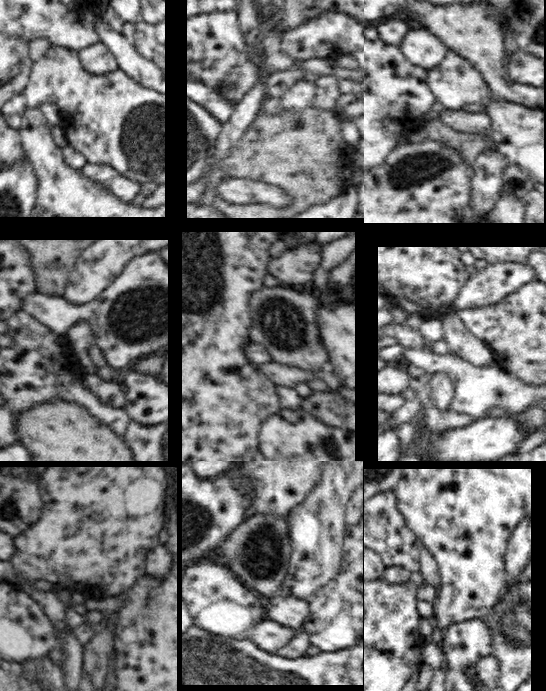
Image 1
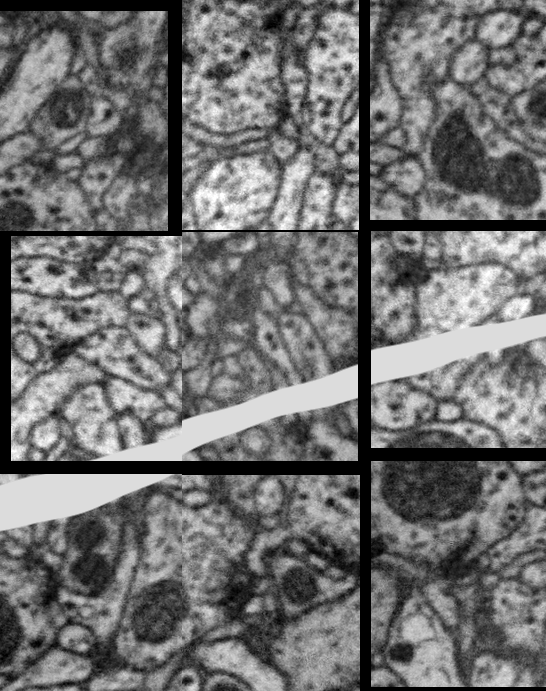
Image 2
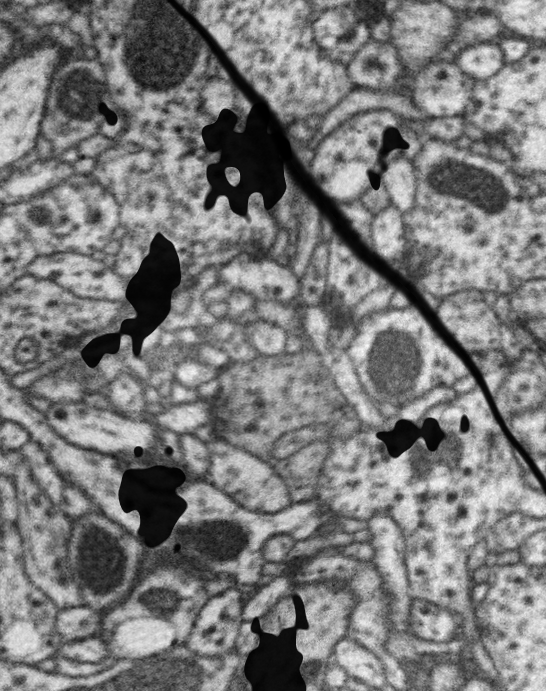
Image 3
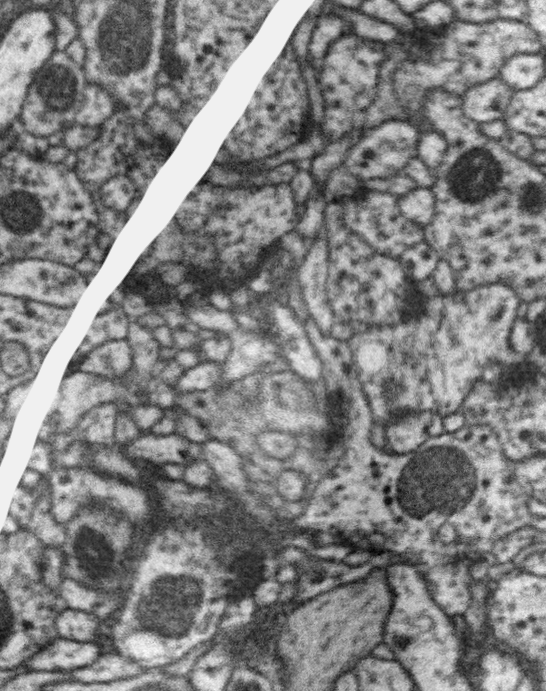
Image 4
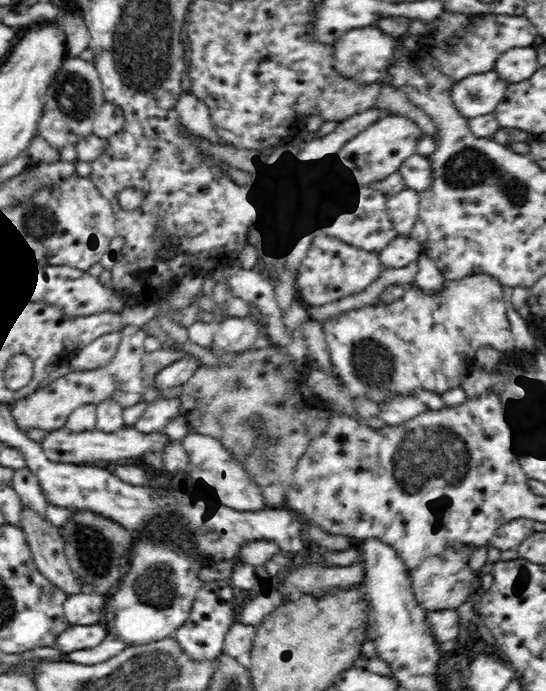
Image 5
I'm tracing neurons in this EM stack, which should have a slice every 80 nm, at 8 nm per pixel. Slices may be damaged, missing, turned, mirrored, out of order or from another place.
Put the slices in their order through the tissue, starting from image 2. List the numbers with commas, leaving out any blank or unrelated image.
2, 4, 5, 3, 1

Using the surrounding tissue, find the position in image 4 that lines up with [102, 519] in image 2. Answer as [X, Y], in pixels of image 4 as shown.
[101, 495]

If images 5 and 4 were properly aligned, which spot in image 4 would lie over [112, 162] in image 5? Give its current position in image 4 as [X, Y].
[93, 152]

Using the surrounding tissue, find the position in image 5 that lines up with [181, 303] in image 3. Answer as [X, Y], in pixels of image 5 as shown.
[164, 308]

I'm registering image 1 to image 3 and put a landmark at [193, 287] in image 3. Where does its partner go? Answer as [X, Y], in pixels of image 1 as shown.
[391, 307]

